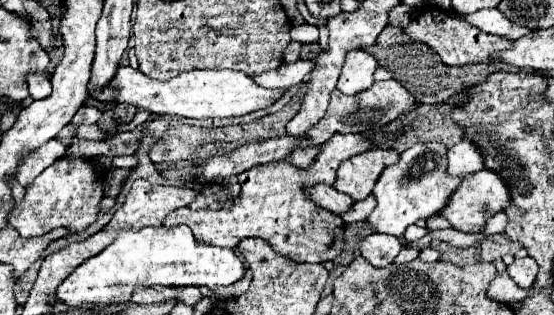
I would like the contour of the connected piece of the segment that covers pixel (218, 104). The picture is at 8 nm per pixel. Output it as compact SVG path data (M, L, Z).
M117 67L113 79L105 83L99 91L89 83L89 95L101 103L127 103L137 109L147 109L157 115L177 115L191 119L207 119L207 117L237 117L247 115L251 111L273 105L279 97L283 97L283 89L263 89L249 75L241 71L189 71L179 73L169 81L155 81L133 67Z

